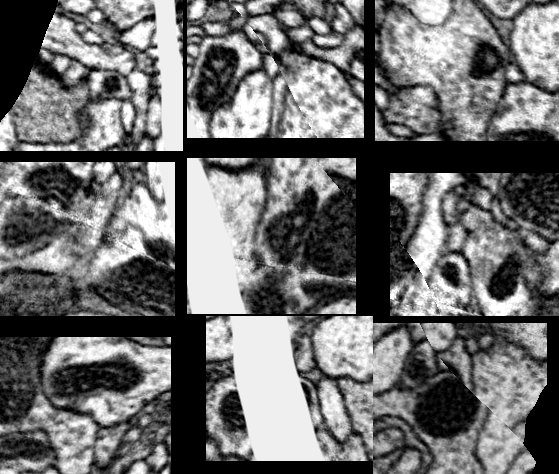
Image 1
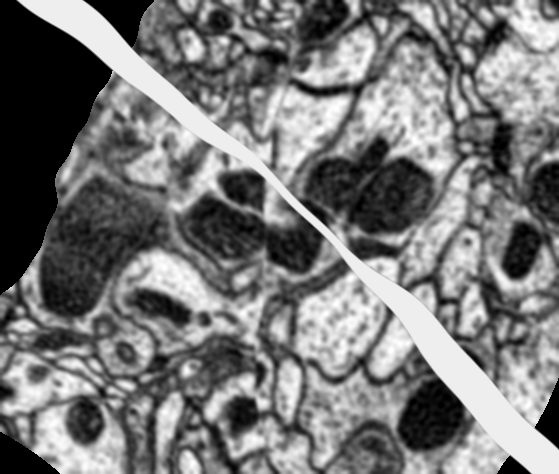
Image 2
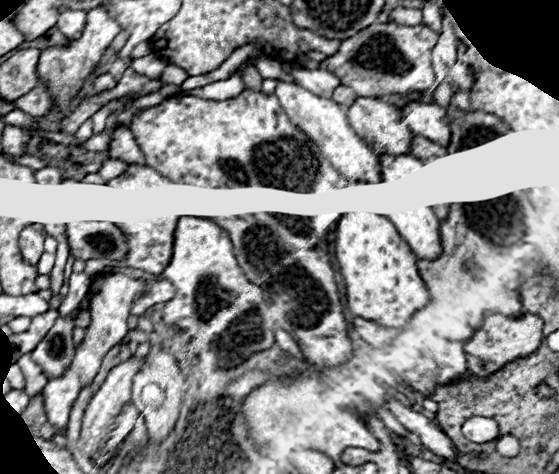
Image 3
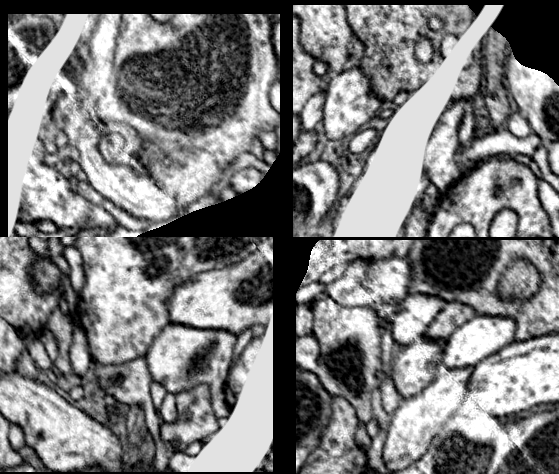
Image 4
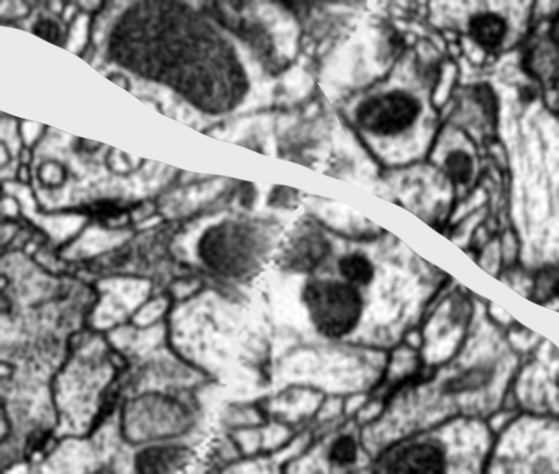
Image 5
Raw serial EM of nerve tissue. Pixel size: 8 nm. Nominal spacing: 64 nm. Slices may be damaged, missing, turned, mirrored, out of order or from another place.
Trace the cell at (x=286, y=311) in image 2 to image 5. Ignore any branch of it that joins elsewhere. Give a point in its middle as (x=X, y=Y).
(x=180, y=289)

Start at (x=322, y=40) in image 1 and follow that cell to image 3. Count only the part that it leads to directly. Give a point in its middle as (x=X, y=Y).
(x=172, y=74)

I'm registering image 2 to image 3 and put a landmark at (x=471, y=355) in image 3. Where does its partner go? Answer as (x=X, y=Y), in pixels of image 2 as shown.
(x=267, y=414)

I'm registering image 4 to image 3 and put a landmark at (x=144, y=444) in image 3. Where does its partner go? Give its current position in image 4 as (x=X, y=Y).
(x=154, y=151)

